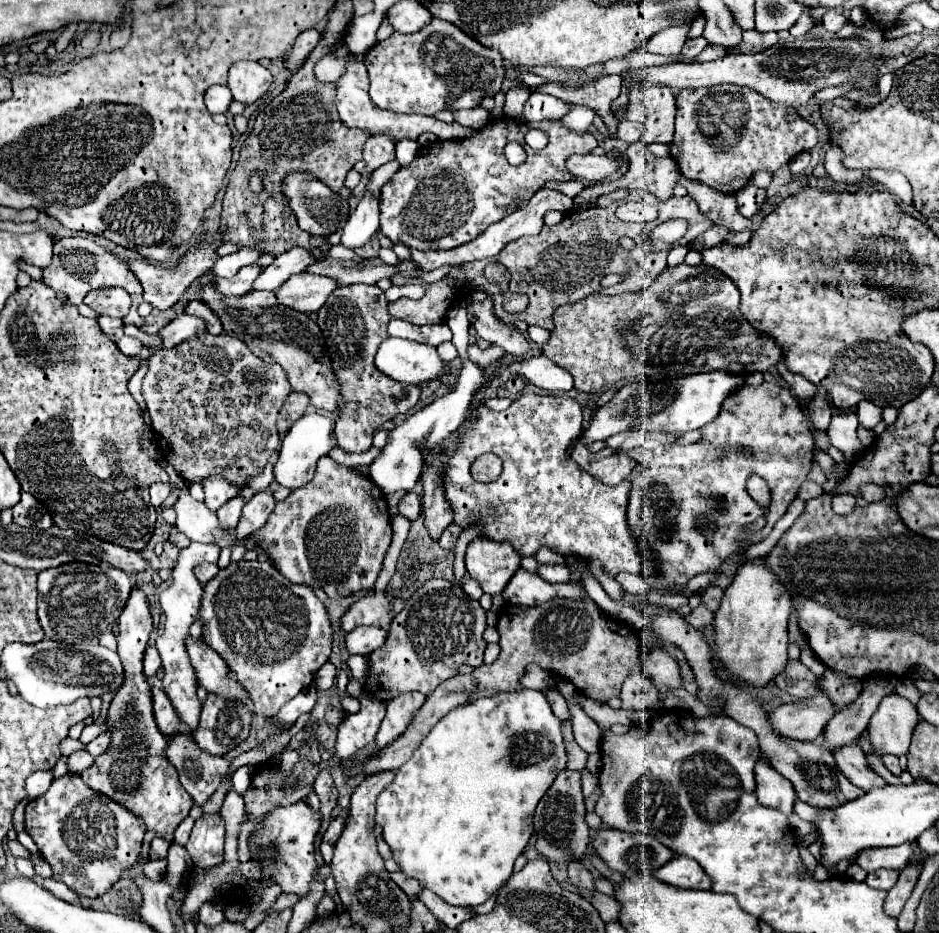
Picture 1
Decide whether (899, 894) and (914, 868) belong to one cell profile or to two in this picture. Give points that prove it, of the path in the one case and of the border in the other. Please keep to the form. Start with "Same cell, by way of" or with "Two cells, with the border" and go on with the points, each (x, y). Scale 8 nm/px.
Same cell, by way of (902, 883)

